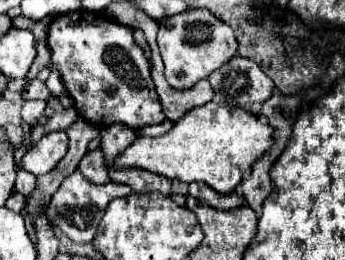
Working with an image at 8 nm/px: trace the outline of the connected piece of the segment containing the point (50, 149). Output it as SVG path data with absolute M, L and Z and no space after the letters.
M46 133L32 149L24 155L22 167L34 175L50 173L68 151L68 135L62 133Z

